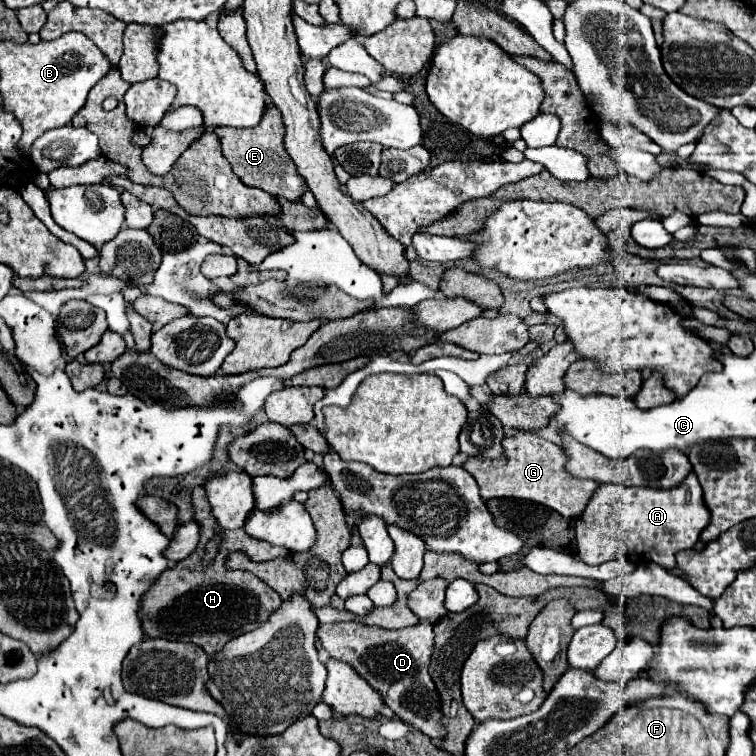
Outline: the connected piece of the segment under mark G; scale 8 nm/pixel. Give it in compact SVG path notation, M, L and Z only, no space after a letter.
M517 432L511 438L505 438L505 458L501 462L489 462L487 458L469 458L463 468L477 480L481 488L481 498L521 498L531 500L551 510L559 512L563 518L579 518L599 482L581 480L567 472L567 456L561 446L537 436L535 432Z

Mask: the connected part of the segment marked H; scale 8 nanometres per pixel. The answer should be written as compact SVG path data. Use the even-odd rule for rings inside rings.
M203 488L193 490L193 504L195 504L195 522L199 522L201 526L197 550L189 558L177 562L177 566L165 570L161 578L157 578L149 594L145 594L143 598L141 620L143 620L143 630L145 634L149 634L149 638L169 638L169 640L193 642L201 646L209 656L213 656L231 638L237 638L245 632L259 628L283 604L281 596L257 576L245 570L227 570L225 558L231 552L241 550L249 554L253 560L273 560L273 558L289 556L289 550L285 550L283 546L269 546L265 542L257 542L249 538L243 532L243 528L225 530L217 538L217 532L215 532L217 522L215 522L211 504L207 502L207 494ZM213 538L219 540L219 552L211 564L203 564L205 546Z

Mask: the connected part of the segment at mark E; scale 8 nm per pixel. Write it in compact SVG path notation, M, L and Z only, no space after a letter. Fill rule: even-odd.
M269 104L269 110L265 110L265 118L255 128L229 128L219 126L215 128L215 134L221 140L223 156L233 166L233 172L241 178L243 184L261 188L269 194L283 196L291 202L297 202L305 192L305 180L297 172L295 162L289 158L289 152L285 150L285 126L281 120L281 112Z

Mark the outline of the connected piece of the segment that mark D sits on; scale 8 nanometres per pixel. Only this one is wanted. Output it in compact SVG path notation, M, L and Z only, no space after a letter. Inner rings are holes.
M357 622L321 624L317 628L323 648L331 658L353 666L375 690L385 698L385 704L407 724L415 726L431 740L445 740L441 698L429 674L435 634L431 624L417 624L401 630L385 630L377 626L361 626Z

